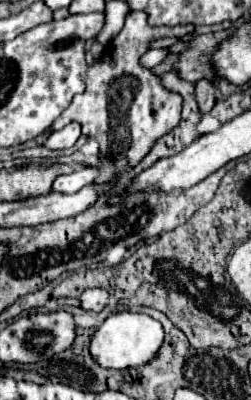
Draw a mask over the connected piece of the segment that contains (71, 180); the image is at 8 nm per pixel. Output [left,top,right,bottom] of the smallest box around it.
[52,166,98,194]

